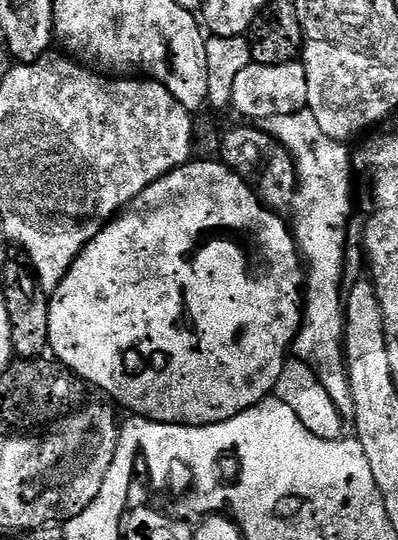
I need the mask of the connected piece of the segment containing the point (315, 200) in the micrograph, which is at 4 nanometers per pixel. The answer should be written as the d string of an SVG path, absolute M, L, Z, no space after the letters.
M301 110L295 116L279 117L278 124L284 128L292 128L283 142L296 159L296 169L300 175L302 189L302 213L300 229L295 229L294 235L298 251L306 265L306 303L302 308L302 323L294 341L295 359L301 360L324 386L326 394L334 401L334 406L342 414L345 422L355 421L354 394L348 377L348 362L344 354L344 301L346 297L339 293L339 283L342 282L344 259L346 258L347 240L350 233L348 223L352 220L352 208L348 205L348 195L352 192L352 156L348 153L349 145L343 140L330 138L326 130L318 124L314 114Z

